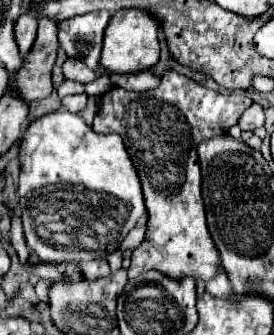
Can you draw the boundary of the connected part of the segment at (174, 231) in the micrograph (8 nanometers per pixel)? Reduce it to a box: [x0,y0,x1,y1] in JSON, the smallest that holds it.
[94,71,252,279]

